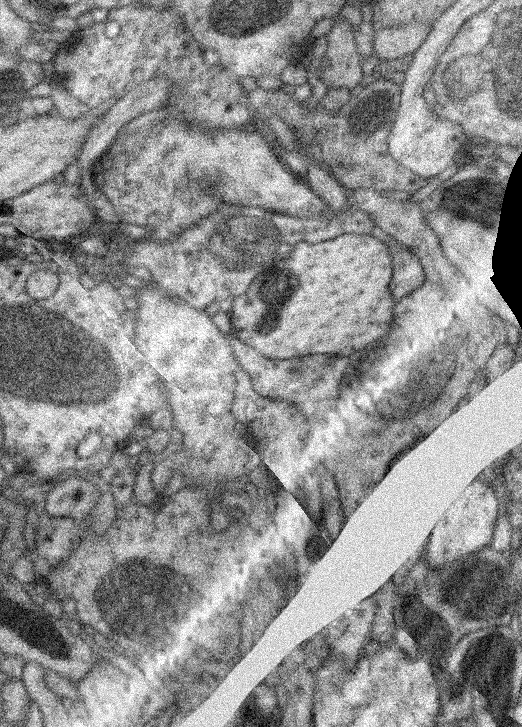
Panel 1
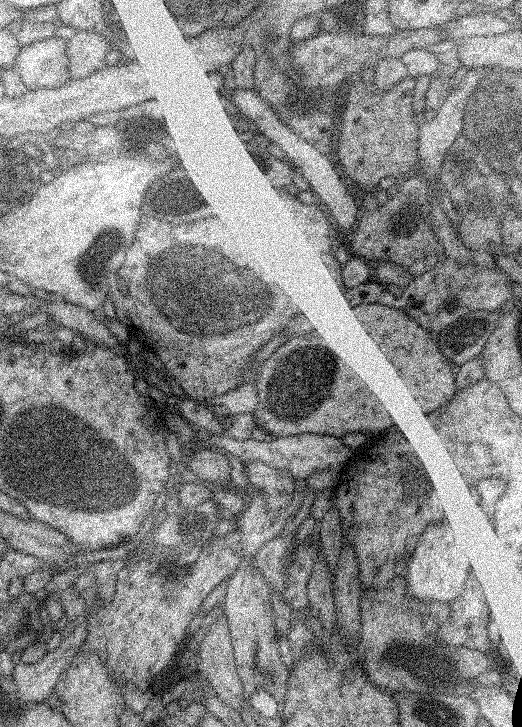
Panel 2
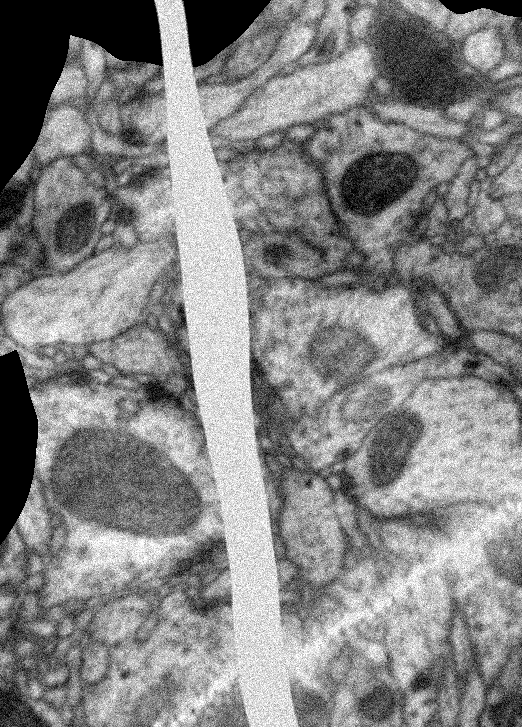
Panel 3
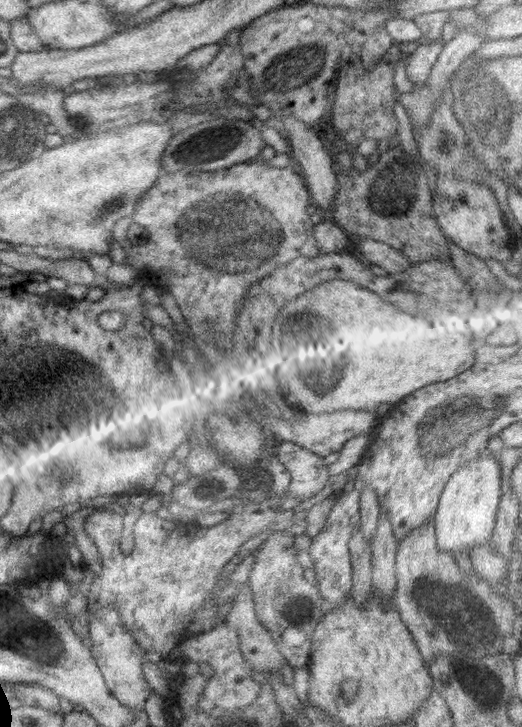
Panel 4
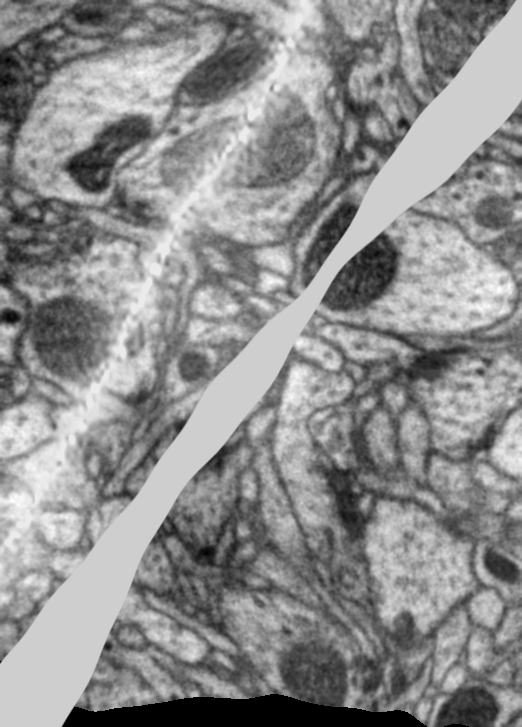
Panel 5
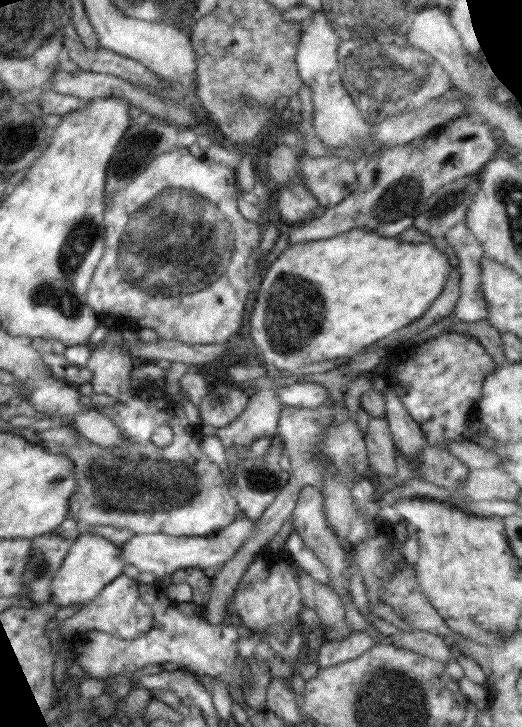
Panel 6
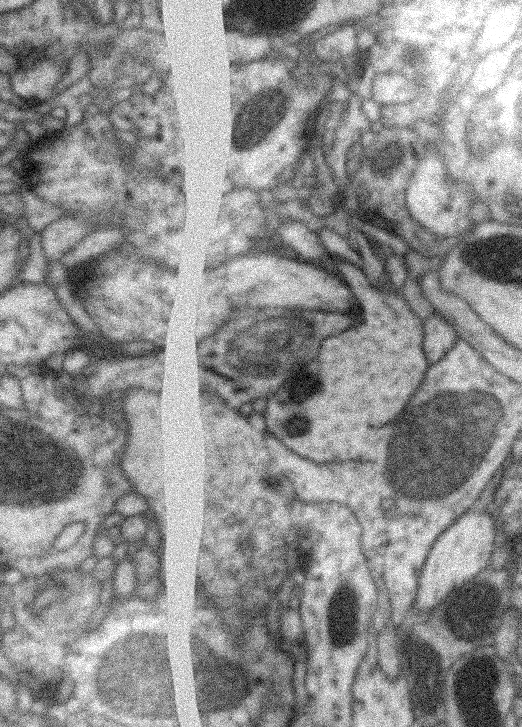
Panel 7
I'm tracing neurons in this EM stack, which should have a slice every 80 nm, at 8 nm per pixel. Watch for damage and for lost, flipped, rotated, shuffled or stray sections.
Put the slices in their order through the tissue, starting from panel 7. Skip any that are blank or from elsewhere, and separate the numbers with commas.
7, 1, 3, 4, 2, 5, 6

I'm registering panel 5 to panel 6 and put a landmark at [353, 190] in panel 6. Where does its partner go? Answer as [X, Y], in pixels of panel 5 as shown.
[457, 183]

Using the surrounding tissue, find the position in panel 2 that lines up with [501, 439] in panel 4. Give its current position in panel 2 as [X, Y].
[482, 494]

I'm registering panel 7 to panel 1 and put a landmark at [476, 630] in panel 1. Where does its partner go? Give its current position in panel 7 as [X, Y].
[464, 655]

